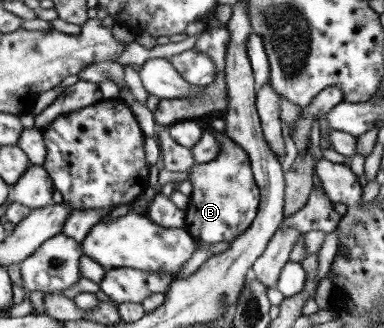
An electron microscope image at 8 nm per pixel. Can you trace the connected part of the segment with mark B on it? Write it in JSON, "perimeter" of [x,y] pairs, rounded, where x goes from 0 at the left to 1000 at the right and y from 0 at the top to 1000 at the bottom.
{"perimeter":[[[555,393],[547,402],[568,430],[568,470],[544,494],[492,512],[487,549],[500,579],[490,598],[477,692],[508,735],[560,744],[602,738],[654,683],[674,628],[674,582],[664,573],[641,466],[578,402]]]}

